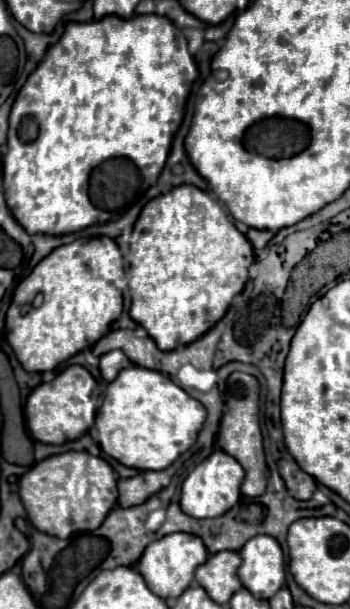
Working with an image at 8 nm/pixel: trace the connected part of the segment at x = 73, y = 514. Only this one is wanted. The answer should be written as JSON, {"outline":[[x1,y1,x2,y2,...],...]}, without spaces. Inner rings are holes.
{"outline":[[67,451,35,463,19,483,29,521,43,533,67,539,75,531,97,529,117,501,117,477,111,465,87,451]]}

